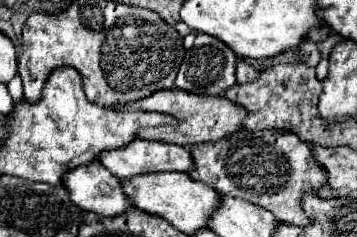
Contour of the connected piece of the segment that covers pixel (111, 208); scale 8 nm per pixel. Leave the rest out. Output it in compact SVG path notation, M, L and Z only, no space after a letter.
M100 162L70 170L64 186L76 206L100 216L118 216L134 206L122 190L122 180L110 174Z

